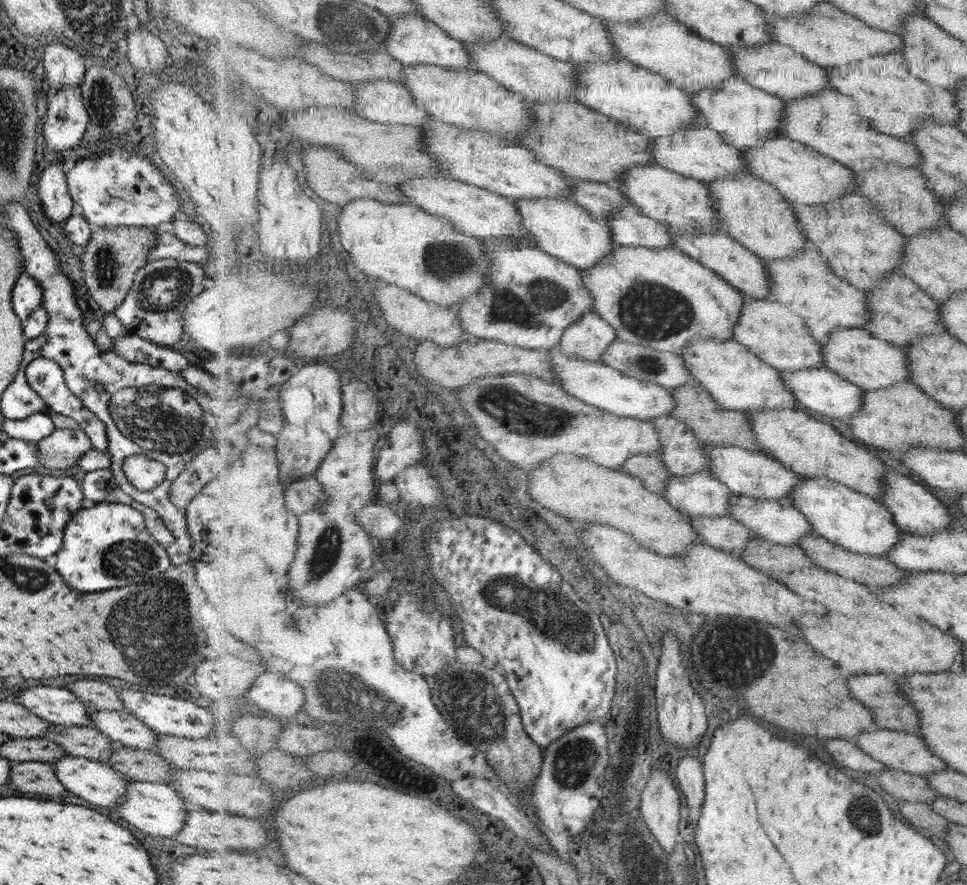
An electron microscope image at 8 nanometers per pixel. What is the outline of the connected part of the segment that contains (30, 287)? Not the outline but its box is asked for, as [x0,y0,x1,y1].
[11,273,42,321]

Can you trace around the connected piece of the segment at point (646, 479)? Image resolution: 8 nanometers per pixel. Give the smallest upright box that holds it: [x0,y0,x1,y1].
[621,454,673,494]

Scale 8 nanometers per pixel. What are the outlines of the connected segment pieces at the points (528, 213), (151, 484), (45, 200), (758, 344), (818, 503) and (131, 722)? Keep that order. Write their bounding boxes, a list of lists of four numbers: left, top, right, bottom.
[[516,198,617,271],[122,453,166,492],[37,156,75,223],[733,296,824,371],[790,478,905,557],[90,711,156,751]]

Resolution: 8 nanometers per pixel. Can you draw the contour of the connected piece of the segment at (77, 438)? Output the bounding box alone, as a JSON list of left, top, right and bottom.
[36,429,92,470]

